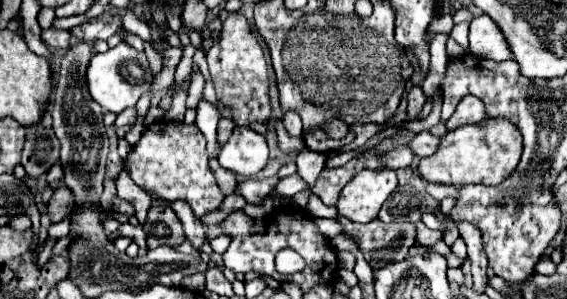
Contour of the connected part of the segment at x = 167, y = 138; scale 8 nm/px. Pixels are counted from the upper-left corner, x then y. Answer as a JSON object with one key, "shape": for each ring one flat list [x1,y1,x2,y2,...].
{"shape":[[158,122,146,128,138,146,128,156,128,168,132,180,142,190,150,190,150,194,158,194,158,198,166,200,186,198,186,202,190,202,190,208,198,216,218,210,224,200,216,178,208,166,204,134,196,128,196,124,188,126,174,122]]}

